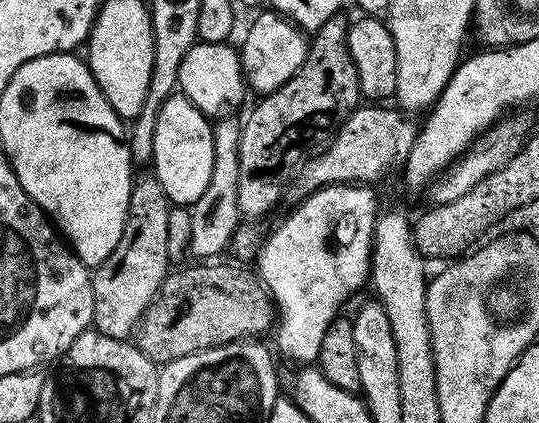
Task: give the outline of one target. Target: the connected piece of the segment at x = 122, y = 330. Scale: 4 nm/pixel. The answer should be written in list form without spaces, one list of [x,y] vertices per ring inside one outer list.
[[[139,175],[135,179],[120,242],[116,242],[116,250],[112,250],[112,254],[108,254],[108,258],[92,272],[93,327],[106,336],[116,340],[133,337],[143,314],[158,295],[158,288],[172,264],[168,254],[168,214],[171,207],[172,201],[167,198],[157,176]]]

